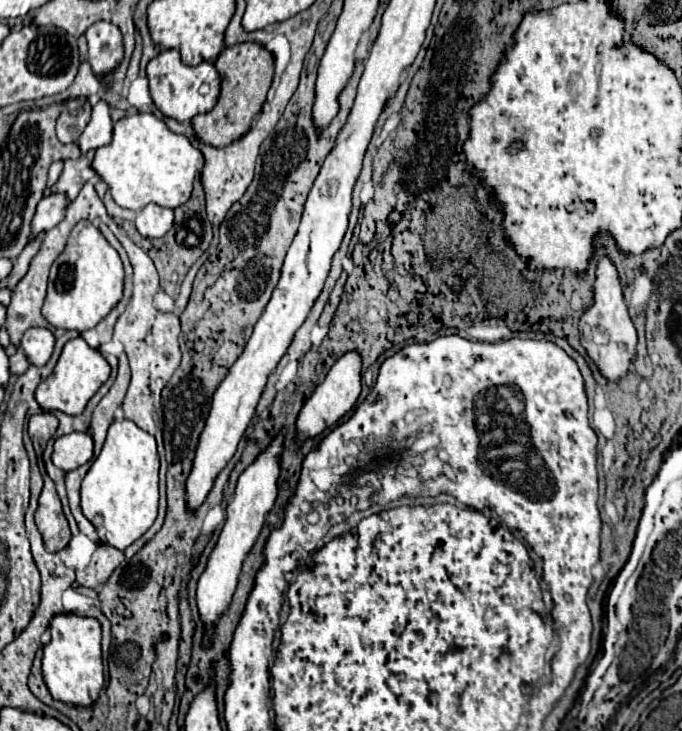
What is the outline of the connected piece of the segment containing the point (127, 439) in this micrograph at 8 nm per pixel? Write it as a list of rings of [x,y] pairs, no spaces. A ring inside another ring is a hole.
[[[116,419],[110,429],[100,455],[94,459],[82,481],[82,513],[100,531],[102,539],[126,549],[140,539],[156,519],[158,513],[158,449],[150,433],[136,423]]]

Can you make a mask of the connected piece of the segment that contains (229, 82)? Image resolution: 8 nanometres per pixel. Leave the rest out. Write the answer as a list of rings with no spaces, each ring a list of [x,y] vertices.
[[[246,41],[234,47],[226,47],[220,53],[214,67],[222,77],[222,93],[212,111],[204,115],[196,115],[192,119],[192,127],[204,143],[212,147],[226,147],[238,137],[242,137],[250,129],[256,115],[262,111],[266,93],[274,77],[274,55],[268,49],[264,49],[260,43]]]

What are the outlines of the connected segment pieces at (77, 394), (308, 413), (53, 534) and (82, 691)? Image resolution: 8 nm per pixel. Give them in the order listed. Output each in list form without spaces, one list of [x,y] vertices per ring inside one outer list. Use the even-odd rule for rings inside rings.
[[[76,337],[64,345],[52,375],[38,385],[36,401],[44,411],[62,411],[66,415],[80,415],[86,403],[92,399],[92,395],[102,387],[102,383],[108,377],[110,377],[108,361],[96,349],[92,349],[82,337]]]
[[[358,351],[344,353],[332,365],[326,379],[316,387],[316,391],[312,393],[312,397],[304,403],[304,407],[300,411],[300,417],[296,421],[300,437],[316,437],[318,433],[322,433],[324,429],[334,425],[346,411],[350,411],[354,407],[354,403],[358,401],[358,395],[360,395],[360,369],[362,369],[362,357]]]
[[[44,475],[44,489],[38,500],[38,509],[36,509],[36,525],[38,531],[42,533],[46,551],[58,553],[70,543],[70,527],[68,521],[62,513],[62,503],[56,493],[56,487],[52,479]]]
[[[58,613],[50,619],[50,633],[52,639],[44,647],[42,671],[52,697],[72,705],[84,705],[84,707],[92,705],[104,687],[100,623],[96,619],[78,617],[74,613]]]

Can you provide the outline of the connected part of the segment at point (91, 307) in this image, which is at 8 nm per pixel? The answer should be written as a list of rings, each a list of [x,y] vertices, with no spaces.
[[[80,221],[70,233],[66,249],[52,263],[42,315],[54,327],[78,331],[92,329],[122,299],[122,287],[124,269],[118,251],[104,239],[98,227],[94,227],[90,221]]]

